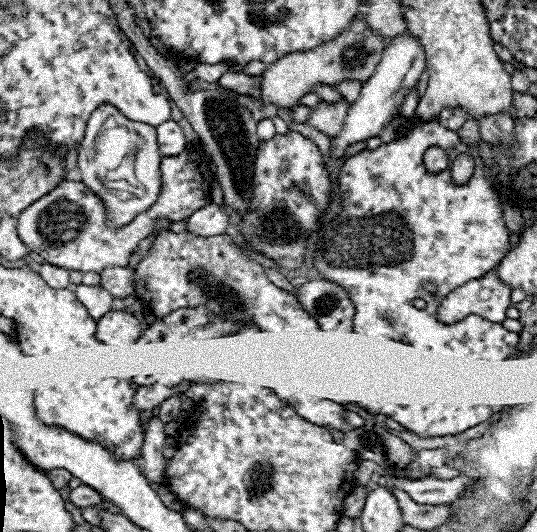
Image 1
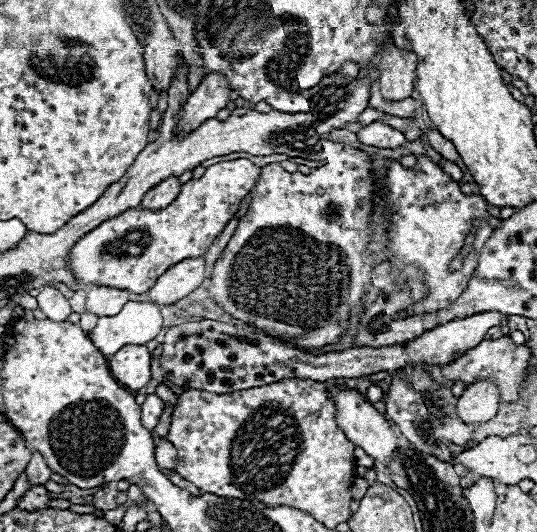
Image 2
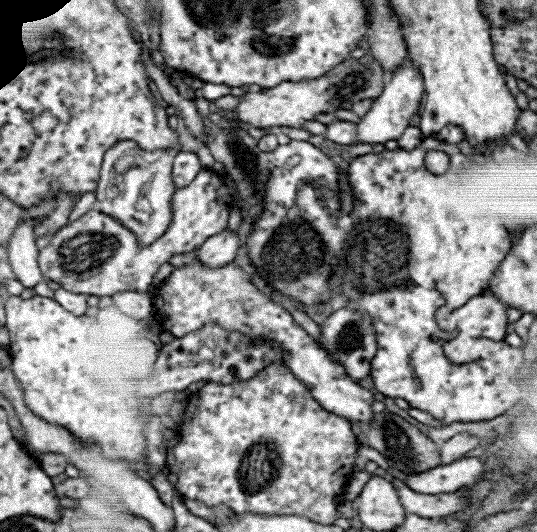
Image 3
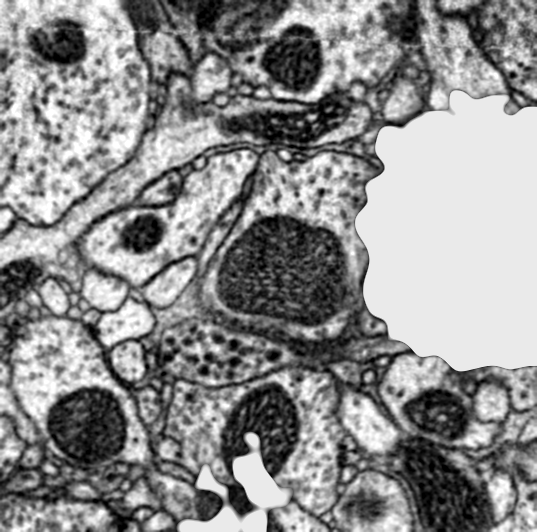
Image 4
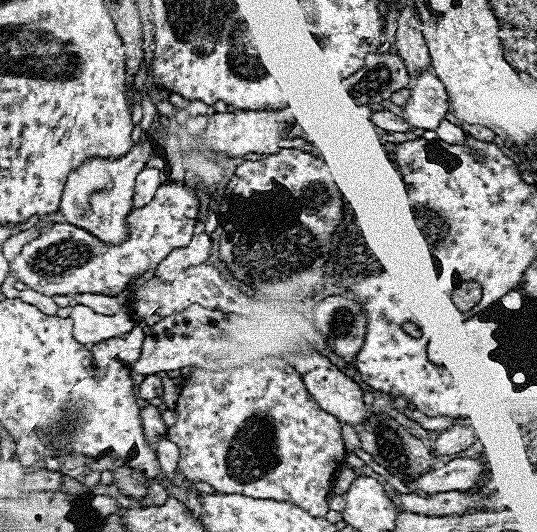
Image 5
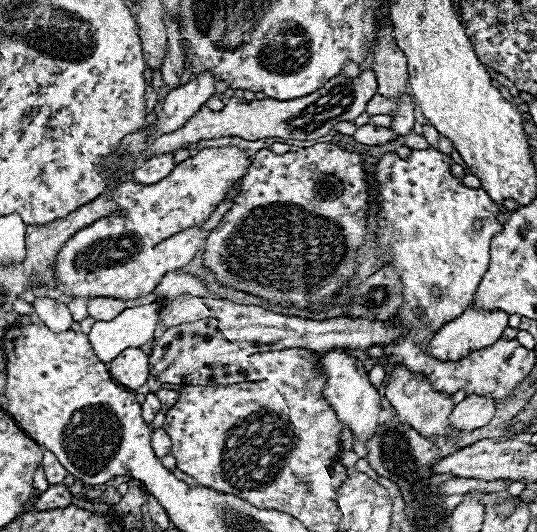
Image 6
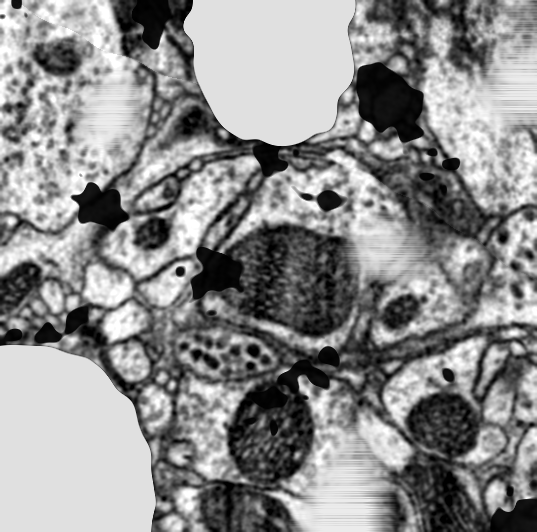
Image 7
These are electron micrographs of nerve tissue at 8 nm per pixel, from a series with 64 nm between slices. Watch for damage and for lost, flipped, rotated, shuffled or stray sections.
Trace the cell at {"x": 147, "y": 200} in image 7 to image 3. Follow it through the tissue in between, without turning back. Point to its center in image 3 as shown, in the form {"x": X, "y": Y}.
{"x": 188, "y": 166}

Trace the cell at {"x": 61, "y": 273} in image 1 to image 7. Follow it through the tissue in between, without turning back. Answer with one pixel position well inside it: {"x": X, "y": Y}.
{"x": 50, "y": 293}

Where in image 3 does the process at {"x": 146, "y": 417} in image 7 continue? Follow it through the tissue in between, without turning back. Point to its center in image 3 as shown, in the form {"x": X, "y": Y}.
{"x": 162, "y": 403}

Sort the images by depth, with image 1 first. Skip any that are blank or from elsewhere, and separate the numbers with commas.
1, 3, 5, 6, 2, 4, 7

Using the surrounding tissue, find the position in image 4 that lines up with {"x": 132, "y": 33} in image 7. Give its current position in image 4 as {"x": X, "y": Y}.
{"x": 142, "y": 31}

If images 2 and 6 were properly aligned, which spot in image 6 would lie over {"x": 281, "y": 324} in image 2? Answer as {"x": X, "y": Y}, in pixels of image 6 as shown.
{"x": 278, "y": 295}

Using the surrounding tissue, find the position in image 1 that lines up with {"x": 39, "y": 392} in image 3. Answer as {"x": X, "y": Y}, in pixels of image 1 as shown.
{"x": 42, "y": 403}

